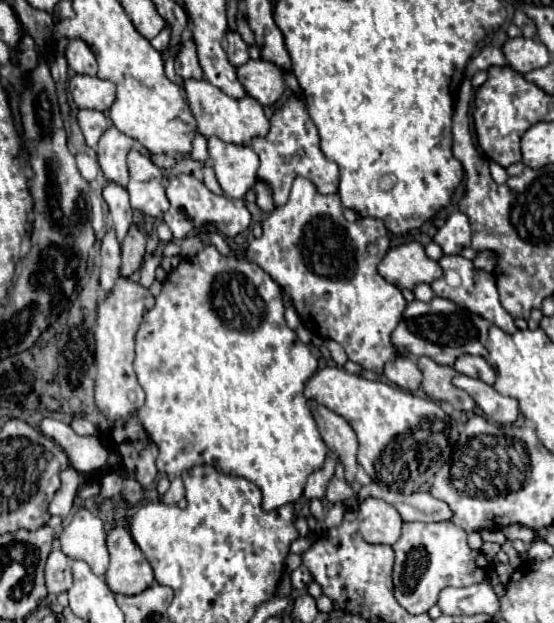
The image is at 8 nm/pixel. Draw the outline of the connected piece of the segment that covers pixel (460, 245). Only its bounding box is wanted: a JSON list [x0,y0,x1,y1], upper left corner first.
[433,212,471,254]

